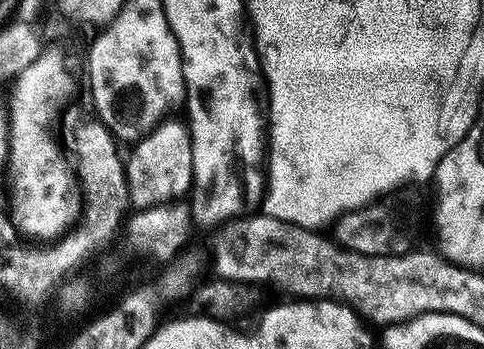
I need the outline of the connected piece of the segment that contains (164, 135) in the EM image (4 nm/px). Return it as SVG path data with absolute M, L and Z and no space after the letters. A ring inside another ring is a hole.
M168 118L151 132L134 141L131 153L126 153L127 194L136 209L170 204L186 197L193 188L193 150L191 130L182 119Z

